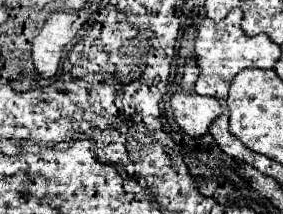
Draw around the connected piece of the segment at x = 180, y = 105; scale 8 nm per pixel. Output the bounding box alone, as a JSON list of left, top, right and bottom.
[171,58,221,138]

